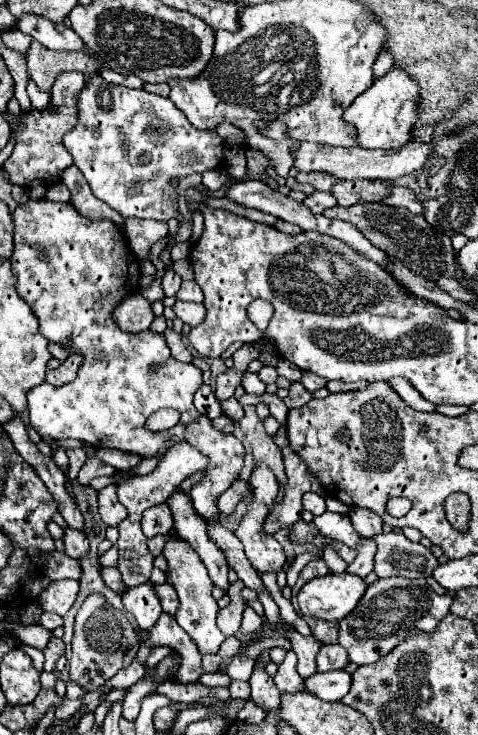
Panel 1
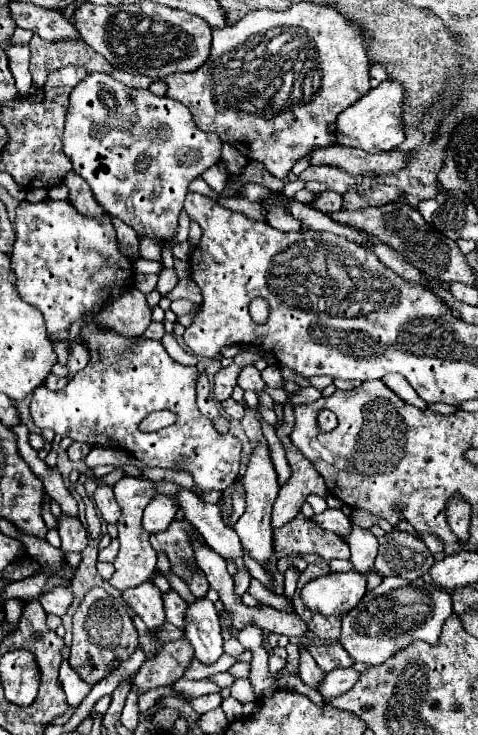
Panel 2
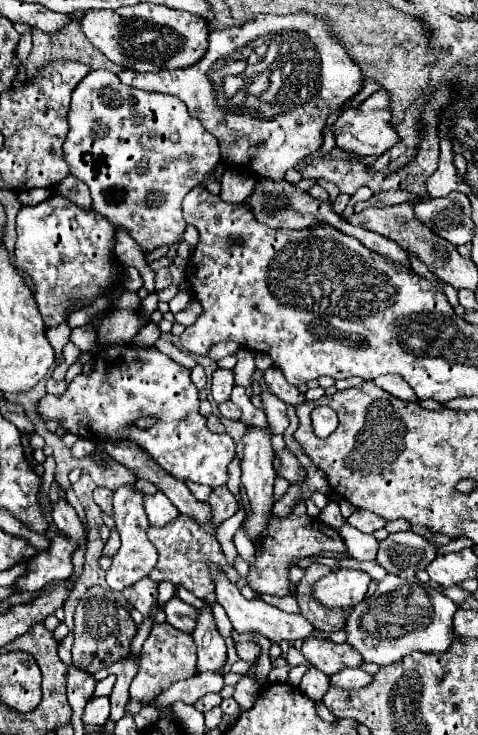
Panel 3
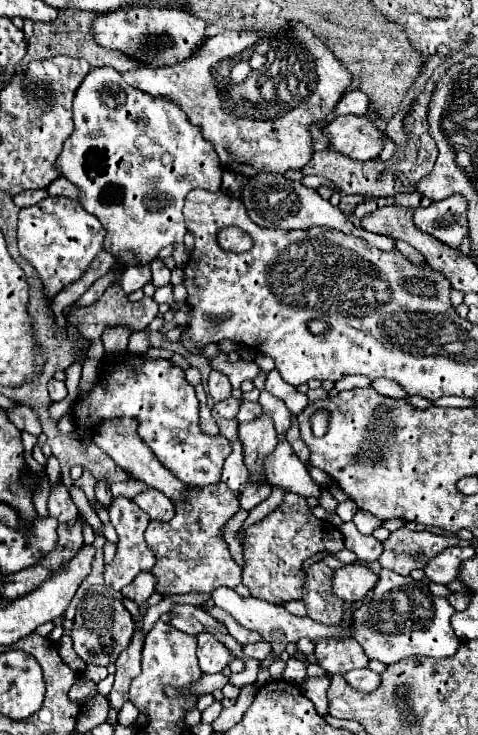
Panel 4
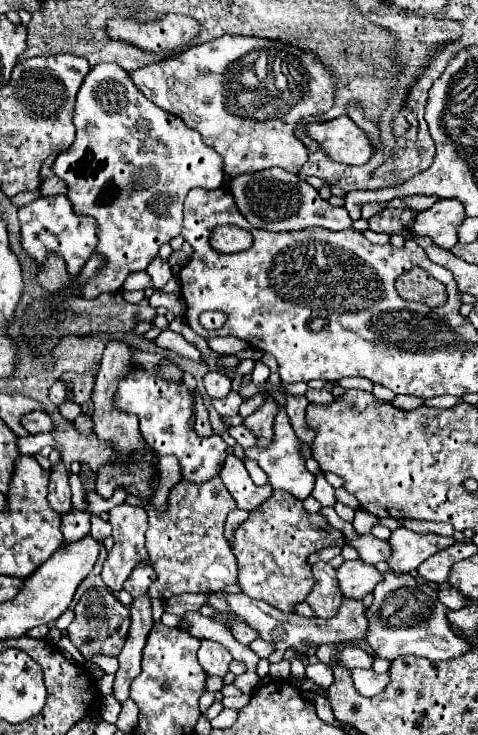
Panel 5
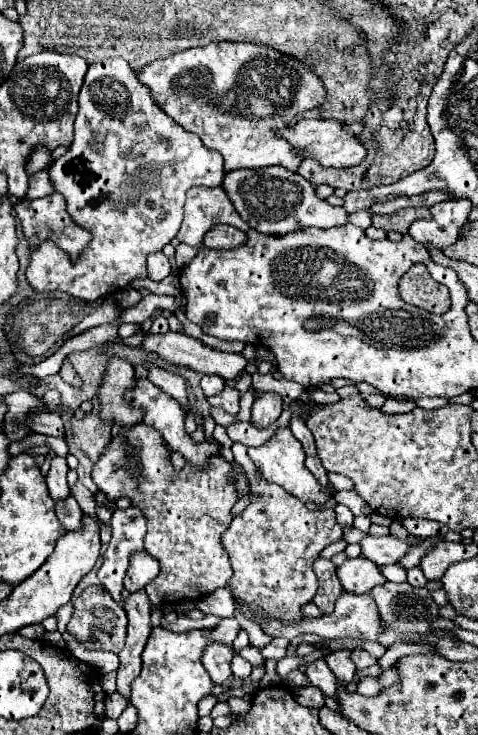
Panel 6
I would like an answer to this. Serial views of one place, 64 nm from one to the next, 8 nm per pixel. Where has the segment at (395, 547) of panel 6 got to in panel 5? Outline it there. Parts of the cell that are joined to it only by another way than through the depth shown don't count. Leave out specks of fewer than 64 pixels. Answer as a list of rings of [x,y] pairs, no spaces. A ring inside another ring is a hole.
[[[356,534],[352,540],[348,540],[348,544],[358,550],[360,560],[366,562],[366,564],[382,562],[382,560],[388,558],[388,552],[390,552],[388,542],[378,540],[378,538],[372,536],[372,534],[362,534],[362,536]]]

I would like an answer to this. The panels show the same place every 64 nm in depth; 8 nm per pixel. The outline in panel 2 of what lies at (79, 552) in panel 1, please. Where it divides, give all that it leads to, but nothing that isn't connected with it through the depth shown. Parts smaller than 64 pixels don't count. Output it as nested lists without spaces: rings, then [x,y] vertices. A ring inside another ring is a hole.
[[[62,514],[58,520],[58,534],[62,538],[62,552],[82,552],[88,546],[88,532],[78,518],[68,518]]]

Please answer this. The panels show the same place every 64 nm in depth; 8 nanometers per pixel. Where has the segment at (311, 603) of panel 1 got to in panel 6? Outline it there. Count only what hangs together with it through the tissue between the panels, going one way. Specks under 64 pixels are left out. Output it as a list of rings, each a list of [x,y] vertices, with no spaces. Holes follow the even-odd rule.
[[[362,556],[354,558],[354,560],[346,560],[338,568],[338,578],[346,592],[358,594],[358,596],[368,594],[374,586],[386,582],[386,578],[378,570],[378,566],[372,564],[370,560],[364,560]]]

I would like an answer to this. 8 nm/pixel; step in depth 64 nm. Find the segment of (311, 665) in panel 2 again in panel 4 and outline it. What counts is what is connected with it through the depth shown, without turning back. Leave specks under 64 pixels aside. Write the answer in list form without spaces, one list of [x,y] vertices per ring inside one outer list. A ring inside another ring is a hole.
[[[308,676],[302,682],[304,696],[314,702],[314,706],[316,706],[320,716],[324,716],[328,712],[328,702],[326,702],[328,686],[330,686],[330,678],[328,676]]]

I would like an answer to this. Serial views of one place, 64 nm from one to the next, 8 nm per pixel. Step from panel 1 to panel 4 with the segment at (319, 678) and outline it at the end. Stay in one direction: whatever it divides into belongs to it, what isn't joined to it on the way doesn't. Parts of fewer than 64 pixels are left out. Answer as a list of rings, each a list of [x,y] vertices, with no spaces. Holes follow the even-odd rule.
[[[368,668],[350,670],[350,672],[346,672],[342,678],[346,680],[346,684],[350,684],[352,688],[362,690],[362,692],[364,692],[364,690],[370,692],[370,690],[374,690],[374,688],[380,684],[380,674],[368,670]]]

